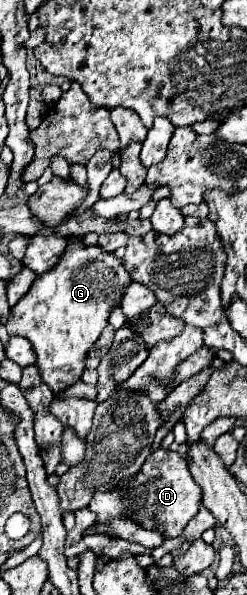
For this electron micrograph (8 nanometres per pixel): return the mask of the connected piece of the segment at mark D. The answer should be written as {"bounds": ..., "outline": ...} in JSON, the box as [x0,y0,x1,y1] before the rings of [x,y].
{"bounds":[88,450,202,538],"outline":[[[156,450],[144,462],[142,470],[136,474],[132,486],[128,486],[126,492],[122,488],[116,488],[112,492],[96,492],[88,508],[98,514],[100,524],[108,524],[118,516],[130,516],[138,524],[142,524],[146,530],[152,530],[158,524],[166,526],[164,538],[170,538],[170,536],[182,534],[190,518],[198,514],[200,502],[202,502],[202,490],[194,482],[186,460],[178,452]]]}

